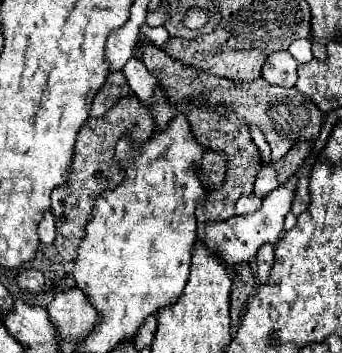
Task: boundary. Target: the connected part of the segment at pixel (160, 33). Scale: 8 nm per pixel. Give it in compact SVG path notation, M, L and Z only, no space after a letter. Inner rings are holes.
M147 24L141 26L141 34L147 36L147 38L157 46L157 48L163 48L163 46L167 44L167 40L169 40L167 30L153 30L153 28L149 28Z

